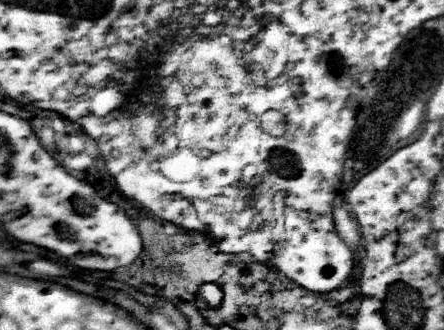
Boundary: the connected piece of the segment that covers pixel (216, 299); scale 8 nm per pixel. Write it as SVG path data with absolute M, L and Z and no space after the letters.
M205 282L199 286L199 296L209 308L219 308L223 302L223 288L215 282Z

